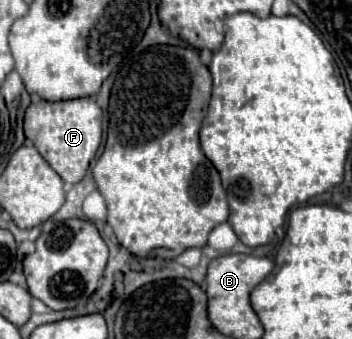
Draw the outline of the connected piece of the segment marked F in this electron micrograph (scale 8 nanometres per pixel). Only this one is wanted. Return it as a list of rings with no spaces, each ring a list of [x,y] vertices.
[[[93,97],[75,101],[37,101],[25,111],[25,137],[35,145],[43,159],[67,183],[77,183],[95,157],[101,143],[101,107]]]

